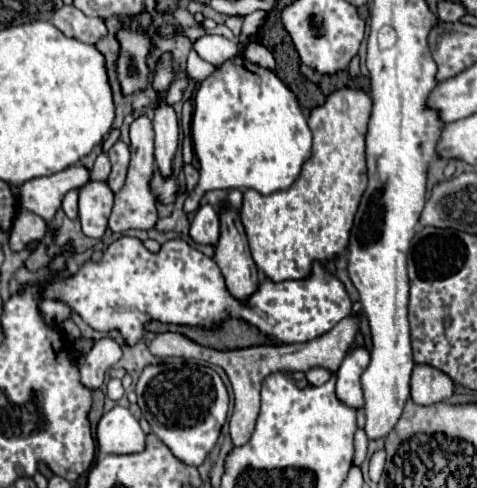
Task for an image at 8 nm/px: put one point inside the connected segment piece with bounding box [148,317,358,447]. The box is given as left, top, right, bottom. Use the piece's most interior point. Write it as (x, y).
(246, 368)

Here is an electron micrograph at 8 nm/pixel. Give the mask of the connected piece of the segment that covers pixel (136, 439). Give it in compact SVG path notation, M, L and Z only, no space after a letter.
M120 405L104 413L98 423L96 437L102 453L130 455L144 451L146 445L146 433L142 431L138 419L130 413L130 409Z

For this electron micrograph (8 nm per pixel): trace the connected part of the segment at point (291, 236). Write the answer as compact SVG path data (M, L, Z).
M340 89L328 95L326 103L308 117L314 135L312 157L292 187L272 195L244 191L240 221L248 235L252 259L270 281L308 279L314 261L324 265L346 253L352 221L366 189L364 139L370 109L372 101L364 91Z

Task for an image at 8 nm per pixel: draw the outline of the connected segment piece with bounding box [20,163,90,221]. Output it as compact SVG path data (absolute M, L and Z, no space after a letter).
M76 163L50 177L26 181L20 187L20 207L40 215L44 221L50 221L60 209L60 201L64 199L64 195L72 189L82 187L88 179L90 171L82 163Z

